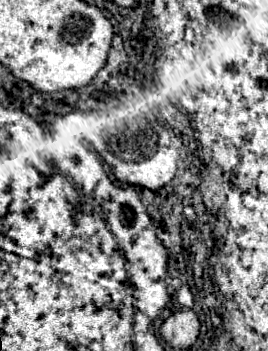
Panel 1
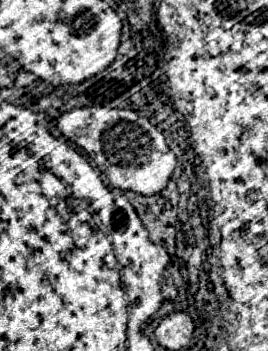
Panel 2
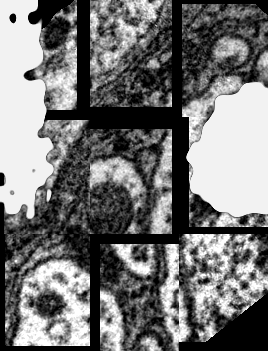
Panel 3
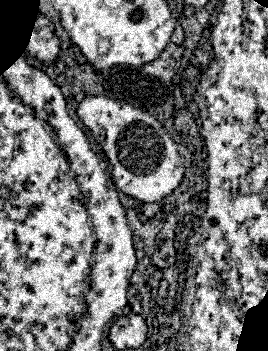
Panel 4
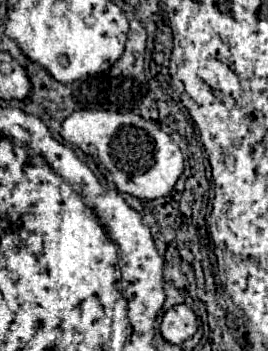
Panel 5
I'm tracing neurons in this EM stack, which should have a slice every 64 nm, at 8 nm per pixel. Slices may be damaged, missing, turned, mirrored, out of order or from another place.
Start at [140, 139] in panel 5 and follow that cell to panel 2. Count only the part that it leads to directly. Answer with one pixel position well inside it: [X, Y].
[136, 156]

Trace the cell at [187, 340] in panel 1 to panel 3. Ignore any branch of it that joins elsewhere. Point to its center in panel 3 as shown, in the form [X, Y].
[228, 50]

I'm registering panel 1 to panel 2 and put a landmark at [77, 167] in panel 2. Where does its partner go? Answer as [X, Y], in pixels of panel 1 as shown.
[83, 162]

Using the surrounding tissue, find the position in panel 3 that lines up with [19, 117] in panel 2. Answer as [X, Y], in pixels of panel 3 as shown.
[170, 311]

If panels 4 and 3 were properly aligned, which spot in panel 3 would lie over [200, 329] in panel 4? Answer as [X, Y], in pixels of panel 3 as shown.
[156, 0]

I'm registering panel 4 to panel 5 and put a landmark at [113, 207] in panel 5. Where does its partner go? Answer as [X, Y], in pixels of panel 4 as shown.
[104, 199]

